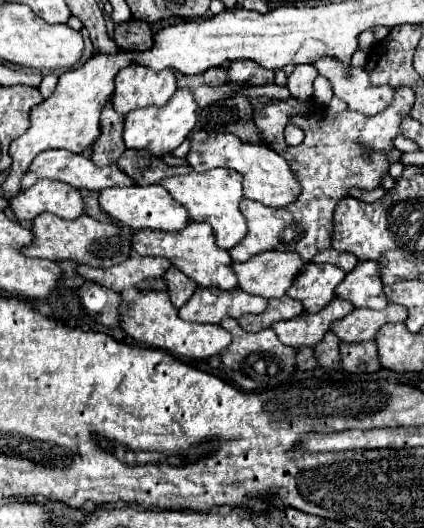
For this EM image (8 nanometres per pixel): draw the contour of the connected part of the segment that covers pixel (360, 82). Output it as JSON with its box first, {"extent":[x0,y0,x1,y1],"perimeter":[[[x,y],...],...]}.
{"extent":[315,59,393,117],"perimeter":[[[319,59],[315,69],[329,79],[333,93],[343,99],[351,111],[373,117],[391,105],[393,89],[389,85],[371,85],[369,75],[359,67],[343,67],[337,59]]]}

